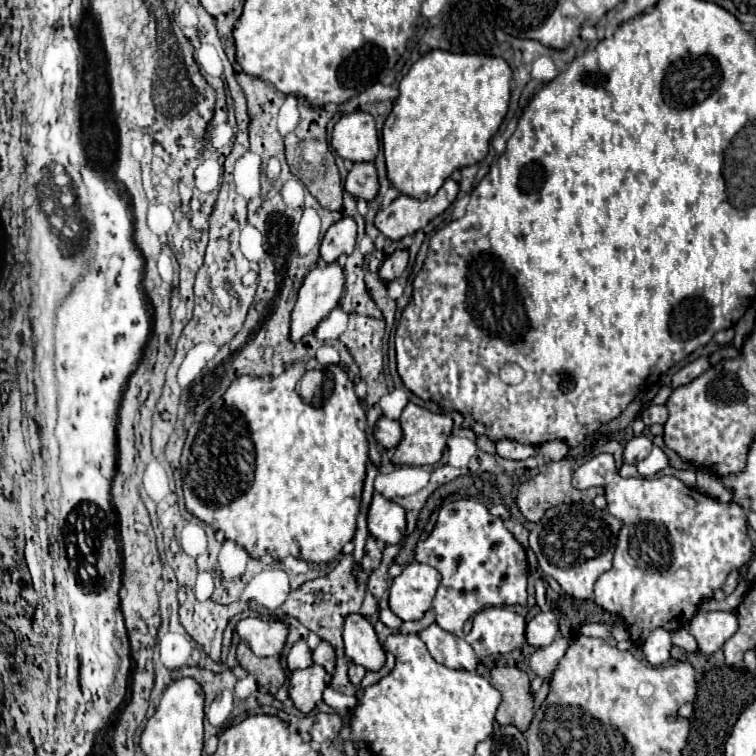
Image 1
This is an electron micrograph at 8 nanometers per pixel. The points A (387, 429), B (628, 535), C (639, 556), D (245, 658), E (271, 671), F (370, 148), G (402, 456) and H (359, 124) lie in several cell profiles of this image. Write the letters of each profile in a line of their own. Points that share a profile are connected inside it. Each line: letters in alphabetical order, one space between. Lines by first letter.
A
B C
D E
F H
G

